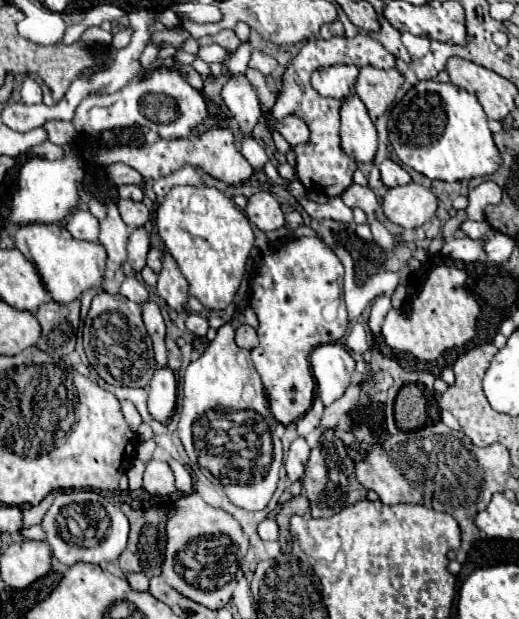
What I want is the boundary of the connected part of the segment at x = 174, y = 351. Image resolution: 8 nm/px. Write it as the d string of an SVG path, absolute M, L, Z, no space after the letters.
M170 336L166 338L166 348L168 348L168 368L176 372L180 368L180 348Z

